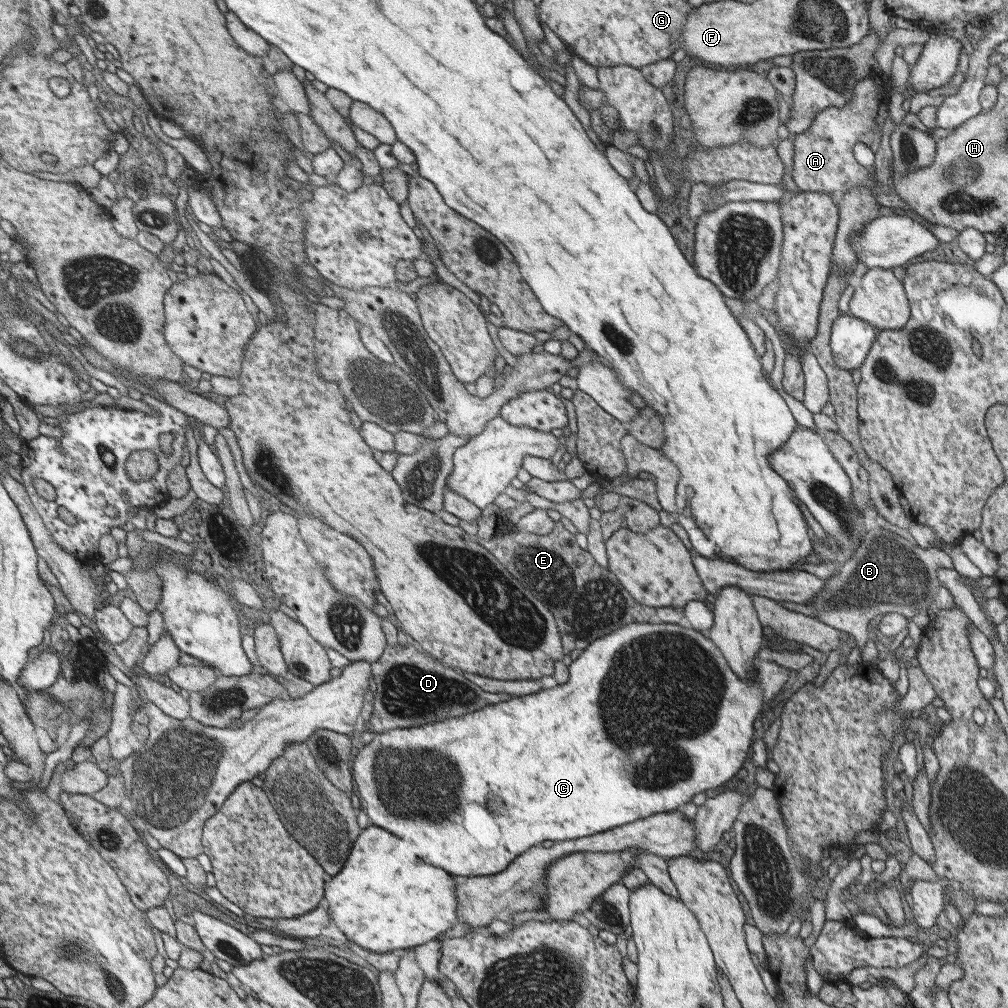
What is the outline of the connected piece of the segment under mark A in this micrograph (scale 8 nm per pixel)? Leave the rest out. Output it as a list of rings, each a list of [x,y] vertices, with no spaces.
[[[872,78],[856,82],[854,96],[848,107],[828,107],[821,110],[805,131],[795,133],[792,147],[791,178],[799,191],[834,193],[838,197],[854,194],[854,188],[869,182],[874,176],[871,167],[858,164],[852,156],[852,147],[861,142],[873,153],[879,147],[882,123],[888,115],[888,96],[872,82]]]

